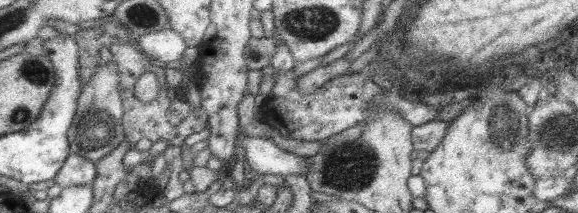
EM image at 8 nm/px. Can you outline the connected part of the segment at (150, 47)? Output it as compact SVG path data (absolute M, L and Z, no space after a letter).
M170 26L156 33L137 37L137 40L144 53L164 63L181 60L187 47L184 38Z

